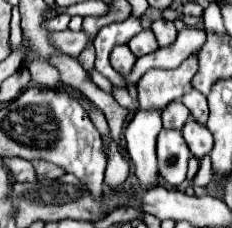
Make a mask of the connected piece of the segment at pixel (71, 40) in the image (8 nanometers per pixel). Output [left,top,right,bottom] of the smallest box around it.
[49,29,87,57]

